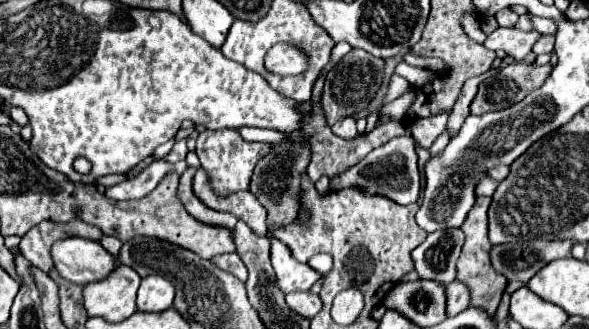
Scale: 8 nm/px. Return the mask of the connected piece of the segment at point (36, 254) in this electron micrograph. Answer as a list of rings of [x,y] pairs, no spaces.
[[[73,219],[71,223],[53,223],[53,221],[43,221],[35,225],[19,243],[21,255],[29,257],[29,261],[41,269],[43,273],[49,273],[53,269],[53,259],[51,259],[51,247],[55,241],[61,241],[65,237],[85,237],[99,241],[103,237],[101,229],[83,223],[81,219]]]

